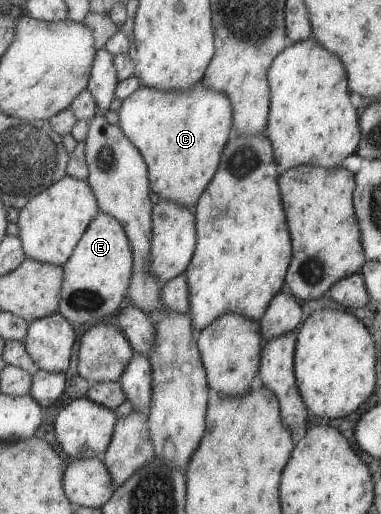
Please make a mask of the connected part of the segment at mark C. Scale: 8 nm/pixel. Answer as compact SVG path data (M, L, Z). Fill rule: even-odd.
M201 80L196 81L190 88L175 91L163 91L140 85L132 94L122 99L117 124L141 154L147 168L151 191L155 192L159 199L163 198L191 208L213 177L221 150L229 134L233 133L229 98L220 91L205 87Z

